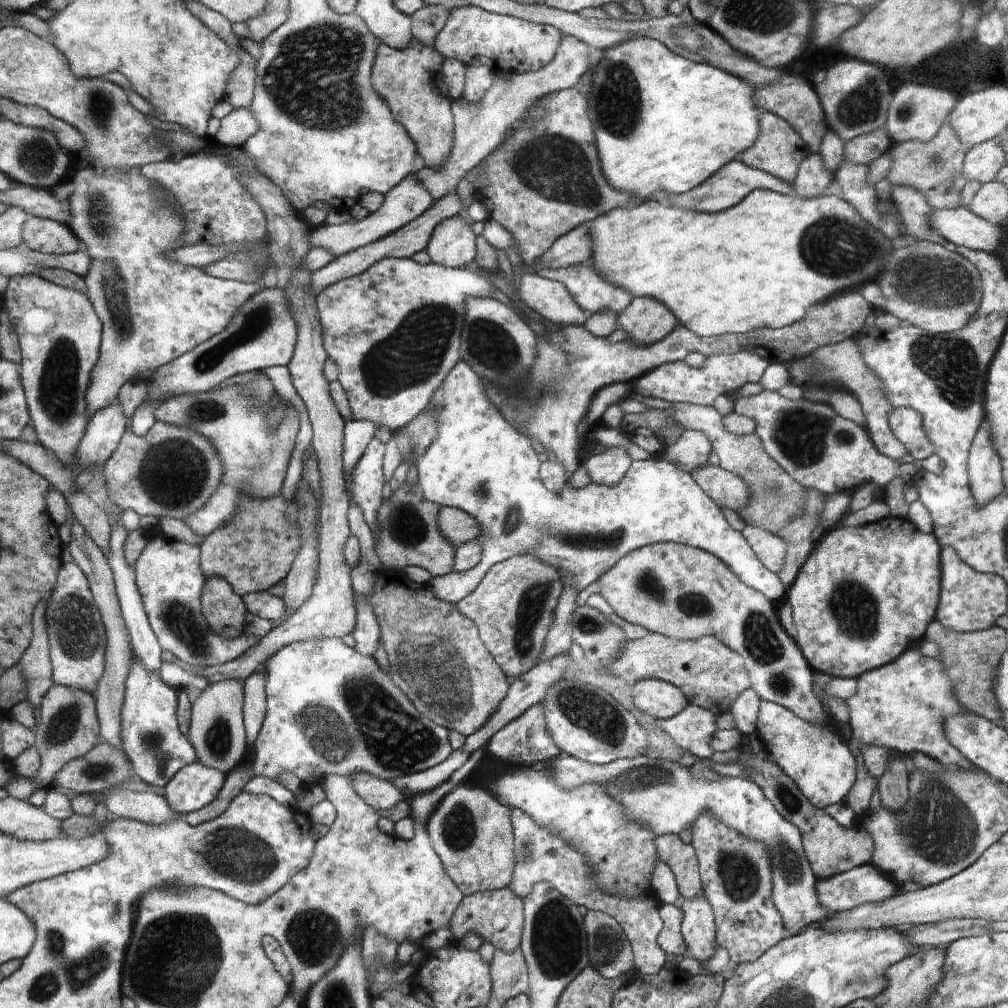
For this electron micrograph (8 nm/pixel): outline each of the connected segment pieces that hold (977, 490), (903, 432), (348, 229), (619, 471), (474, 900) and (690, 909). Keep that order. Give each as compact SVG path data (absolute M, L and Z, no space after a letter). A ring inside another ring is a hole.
M985 423L974 438L968 462L970 487L979 505L1004 492L1002 462L995 449L991 424Z
M895 408L890 413L889 425L894 436L907 448L908 456L924 460L935 452L935 446L923 427L923 416L916 409Z
M416 170L406 176L402 183L392 188L386 194L386 202L378 211L371 212L370 215L356 222L347 224L326 225L321 224L319 227L312 227L310 231L310 244L312 247L322 247L330 251L337 258L343 254L355 251L356 248L374 243L383 239L385 236L391 235L393 232L406 226L411 220L418 219L423 212L430 210L435 204L430 191L425 184L417 177Z
M624 445L606 447L592 456L588 456L585 465L594 483L616 484L631 465L632 458Z
M508 887L503 889L475 892L466 895L459 908L450 920L450 930L454 940L462 942L466 934L474 931L483 941L490 941L495 948L510 952L519 947L523 931L523 900L516 896Z
M708 898L680 899L678 906L684 913L681 935L690 954L698 962L706 962L714 956L716 944L713 908Z

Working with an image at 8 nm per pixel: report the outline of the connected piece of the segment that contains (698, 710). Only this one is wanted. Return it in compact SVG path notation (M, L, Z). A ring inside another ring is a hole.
M686 705L677 715L672 718L656 721L665 733L671 736L674 744L680 746L682 750L689 752L692 756L710 760L710 756L714 754L715 750L711 747L711 740L718 729L716 724L717 715L711 710L703 709L698 705Z

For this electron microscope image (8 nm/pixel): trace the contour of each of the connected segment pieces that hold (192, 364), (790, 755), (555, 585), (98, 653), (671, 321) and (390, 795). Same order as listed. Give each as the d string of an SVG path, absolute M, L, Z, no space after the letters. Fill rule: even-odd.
M278 288L260 291L237 311L235 320L226 331L159 368L149 380L147 399L138 406L138 410L134 410L132 430L138 436L146 436L159 420L159 408L171 397L208 393L236 374L263 371L268 366L286 366L293 357L297 336L297 324L285 291Z
M761 700L756 728L775 763L797 784L816 808L844 802L854 786L859 762L842 736L830 726L811 725L783 705Z
M516 555L492 566L476 590L459 600L457 609L477 624L488 652L510 680L538 666L562 598L564 573L536 555Z
M78 563L64 564L59 586L52 593L47 619L55 682L96 696L107 672L108 629L91 580Z
M656 297L634 298L617 316L617 329L628 332L626 342L647 345L666 338L678 326L677 316Z
M366 773L348 777L356 794L366 801L368 806L377 811L387 811L394 808L399 802L408 800L390 781L376 778Z

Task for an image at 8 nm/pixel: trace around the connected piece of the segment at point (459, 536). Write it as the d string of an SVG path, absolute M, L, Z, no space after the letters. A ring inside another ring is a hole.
M454 507L440 509L438 524L441 533L455 548L472 539L478 539L483 532L483 526L476 517Z

